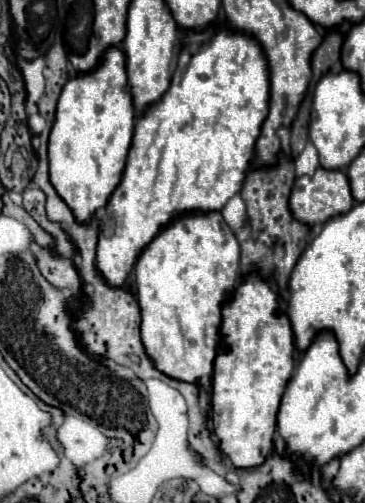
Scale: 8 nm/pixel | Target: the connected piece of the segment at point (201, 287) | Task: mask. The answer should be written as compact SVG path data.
M185 212L173 218L141 250L133 268L133 276L143 314L141 340L147 354L153 358L155 368L171 378L195 382L201 388L209 386L209 374L213 372L213 360L221 342L221 304L229 298L239 282L239 242L233 230L225 224L221 212Z

